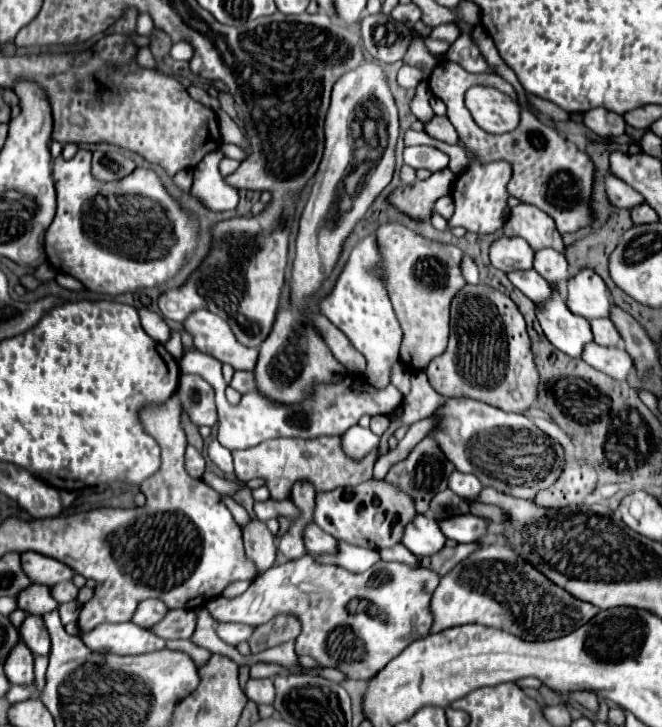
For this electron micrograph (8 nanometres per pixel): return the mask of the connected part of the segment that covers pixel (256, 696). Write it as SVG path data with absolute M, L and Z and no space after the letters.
M248 679L246 683L246 697L254 703L268 703L274 701L274 685L272 679Z

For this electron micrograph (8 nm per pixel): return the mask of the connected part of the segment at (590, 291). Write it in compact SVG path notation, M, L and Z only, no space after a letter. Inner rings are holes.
M580 269L568 281L566 305L572 313L586 319L608 317L610 299L606 295L606 285L602 277L596 275L592 269Z

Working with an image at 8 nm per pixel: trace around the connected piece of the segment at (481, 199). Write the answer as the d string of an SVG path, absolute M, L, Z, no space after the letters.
M468 155L470 165L468 169L456 177L454 187L452 187L452 199L456 205L456 211L452 215L452 219L448 221L450 227L464 227L466 231L472 233L494 233L498 231L508 215L510 215L510 207L508 207L508 191L506 191L506 183L512 177L512 167L506 161L496 161L496 163L488 163L488 165L480 165L478 161L472 161L472 157Z

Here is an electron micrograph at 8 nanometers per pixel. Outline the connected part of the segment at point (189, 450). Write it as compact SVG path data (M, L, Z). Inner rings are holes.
M188 445L188 447L186 447L184 465L186 465L186 473L190 473L190 477L200 479L200 477L202 477L202 473L204 473L206 461L204 461L204 457L202 457L202 455L192 447L192 445Z

